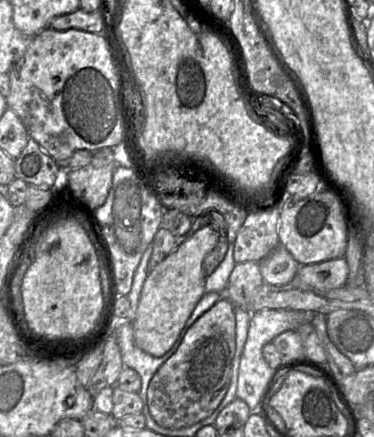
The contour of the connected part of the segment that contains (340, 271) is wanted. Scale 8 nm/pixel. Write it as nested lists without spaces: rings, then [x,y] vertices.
[[[344,257],[324,262],[299,265],[296,276],[305,284],[319,290],[331,290],[344,286],[349,268]]]

